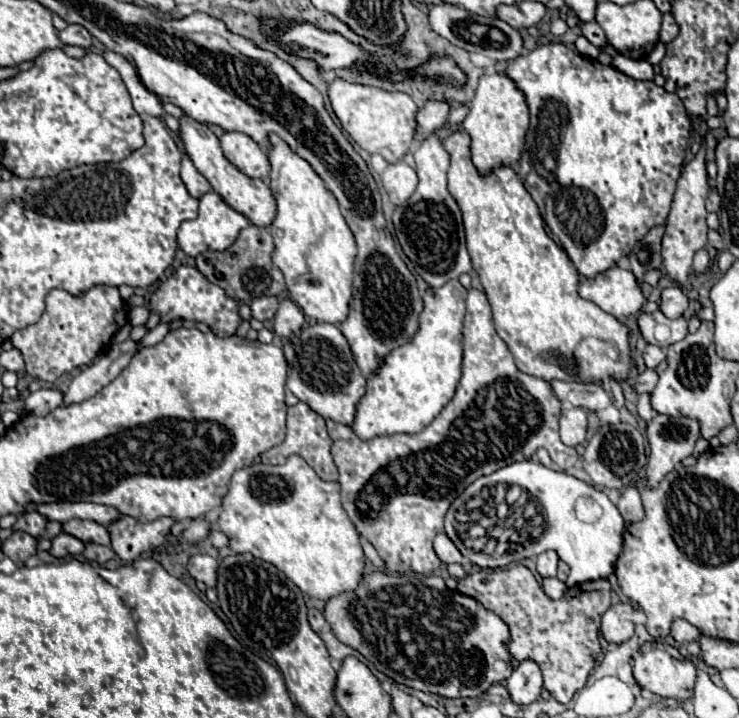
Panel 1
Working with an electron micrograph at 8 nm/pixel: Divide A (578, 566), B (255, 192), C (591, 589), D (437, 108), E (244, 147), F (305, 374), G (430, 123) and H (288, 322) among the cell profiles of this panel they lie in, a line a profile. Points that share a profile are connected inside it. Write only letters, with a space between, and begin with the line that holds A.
A
B
C
D G
E
F
H

